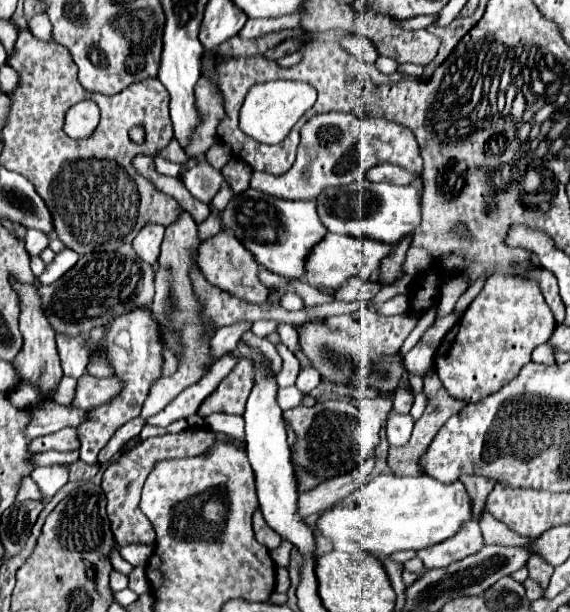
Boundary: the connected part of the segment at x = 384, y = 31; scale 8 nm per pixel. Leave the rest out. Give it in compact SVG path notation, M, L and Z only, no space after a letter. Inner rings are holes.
M383 16L379 20L371 18L369 26L363 26L363 30L371 30L369 34L363 32L367 38L377 42L379 54L393 58L397 64L413 62L419 66L429 64L437 50L439 50L439 38L429 34L427 30L413 30L407 36L399 36L401 30L395 30L393 22L383 22ZM379 28L379 30L377 30ZM379 32L379 34L377 34Z

